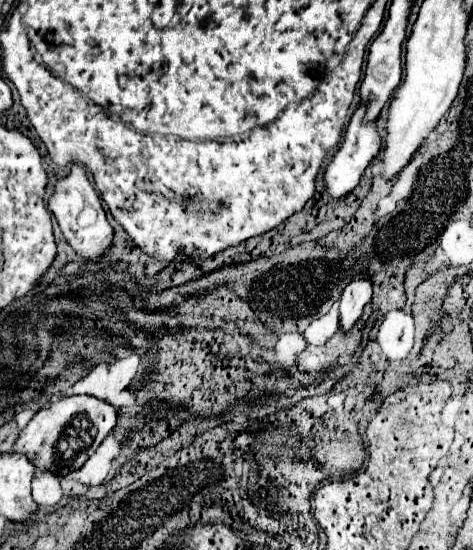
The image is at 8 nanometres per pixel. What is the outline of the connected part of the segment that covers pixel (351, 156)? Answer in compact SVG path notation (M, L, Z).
M364 100L358 104L350 124L348 124L348 130L346 130L346 136L344 136L344 142L340 146L340 150L336 152L336 156L332 158L332 162L328 164L326 172L324 172L324 180L326 180L326 188L328 188L328 194L332 198L342 198L346 196L350 190L354 190L354 186L358 186L358 180L362 176L362 172L366 170L366 166L370 164L370 160L380 152L382 148L382 132L378 128L378 120L374 122L366 122L364 116L366 116L366 106Z

